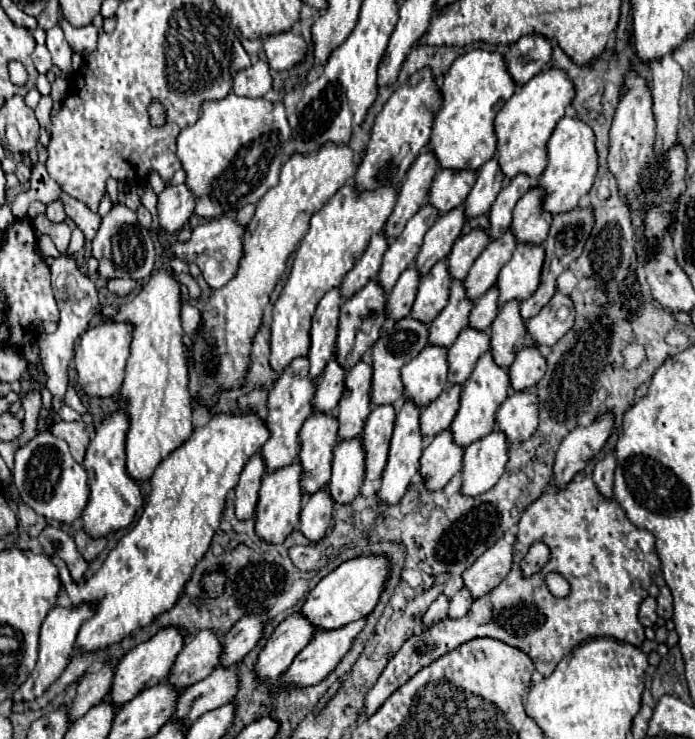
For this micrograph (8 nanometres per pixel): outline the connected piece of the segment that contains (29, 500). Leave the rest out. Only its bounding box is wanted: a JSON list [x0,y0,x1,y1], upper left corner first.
[12,433,90,523]

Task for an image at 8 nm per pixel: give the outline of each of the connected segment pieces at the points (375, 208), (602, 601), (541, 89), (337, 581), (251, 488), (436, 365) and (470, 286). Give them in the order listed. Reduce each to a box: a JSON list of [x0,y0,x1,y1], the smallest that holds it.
[[270,185,398,373],[364,477,660,715],[494,67,576,179],[302,555,392,629],[236,453,266,519],[402,345,448,407],[464,229,516,301]]

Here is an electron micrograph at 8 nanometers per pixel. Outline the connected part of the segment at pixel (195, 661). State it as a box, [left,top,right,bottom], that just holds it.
[168,629,222,689]

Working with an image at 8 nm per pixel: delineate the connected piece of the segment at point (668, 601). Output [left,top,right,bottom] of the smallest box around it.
[656,587,672,619]

